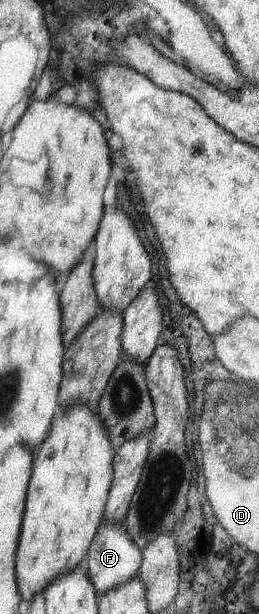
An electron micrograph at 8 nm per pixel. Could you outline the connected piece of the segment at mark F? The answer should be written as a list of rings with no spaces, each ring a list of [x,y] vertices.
[[[101,519],[92,540],[90,541],[87,553],[85,554],[83,569],[89,578],[97,598],[109,590],[128,582],[137,576],[137,570],[141,563],[141,552],[133,545],[127,536],[126,529],[122,525],[111,525]]]

